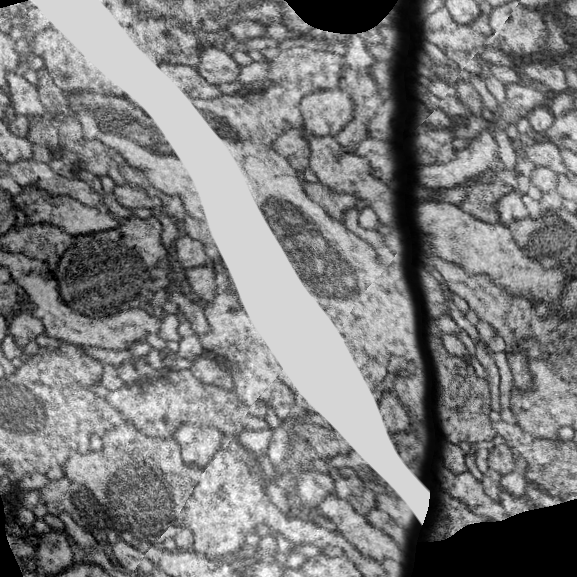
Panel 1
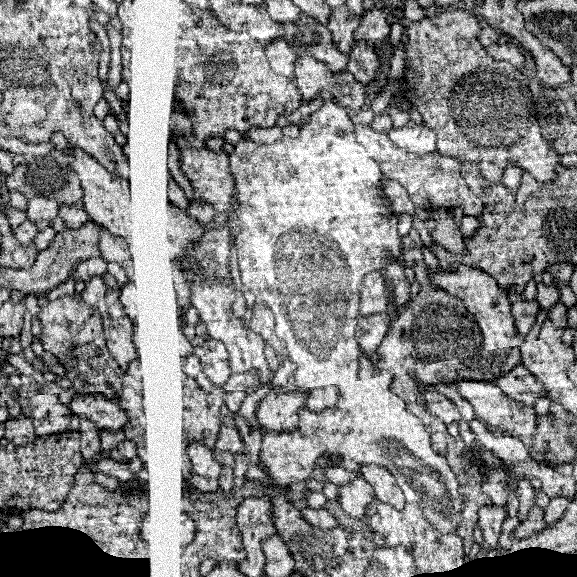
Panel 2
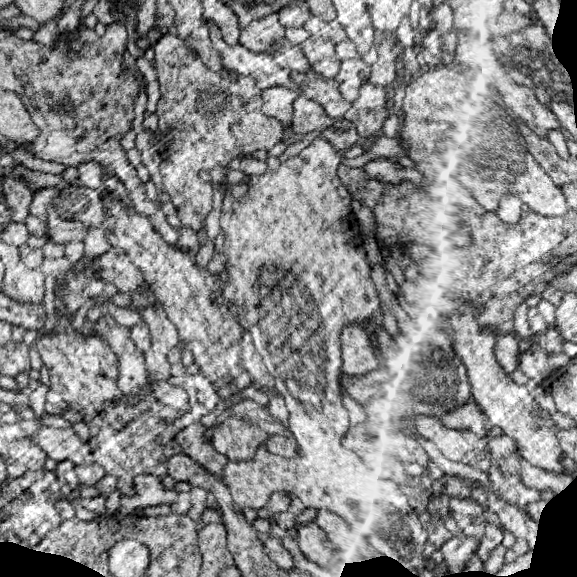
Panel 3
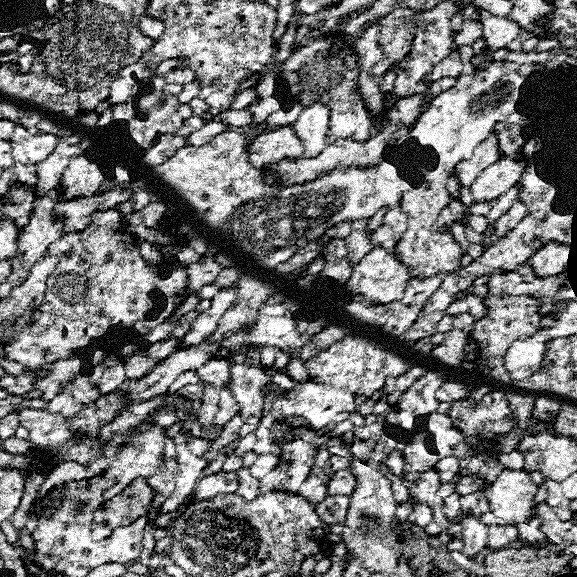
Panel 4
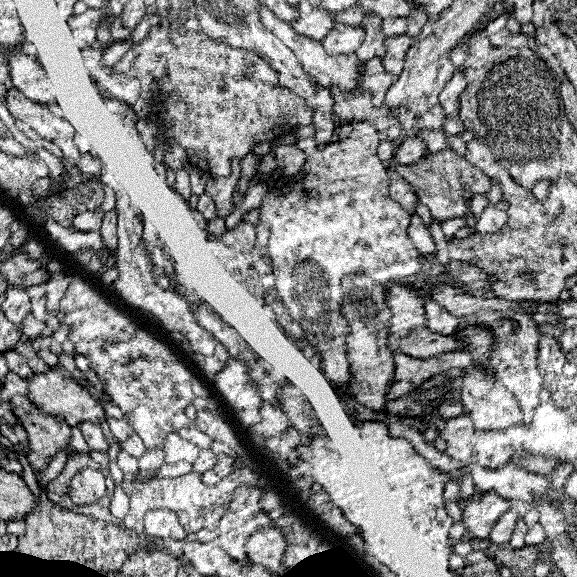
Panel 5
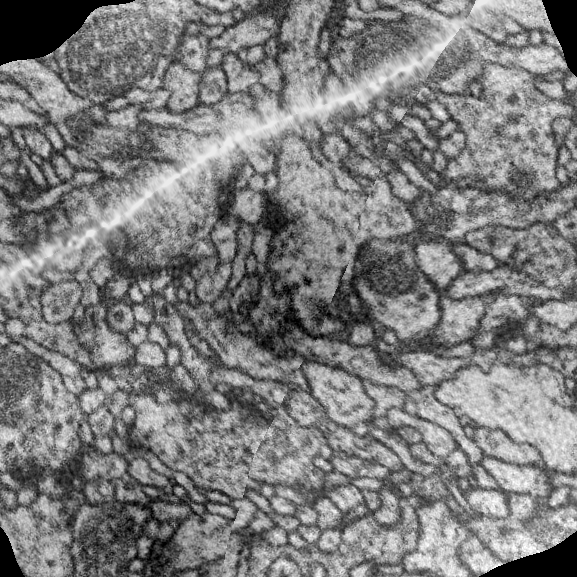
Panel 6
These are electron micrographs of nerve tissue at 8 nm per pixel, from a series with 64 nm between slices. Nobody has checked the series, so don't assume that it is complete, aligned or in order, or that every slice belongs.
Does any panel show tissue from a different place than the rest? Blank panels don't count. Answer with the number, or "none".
none

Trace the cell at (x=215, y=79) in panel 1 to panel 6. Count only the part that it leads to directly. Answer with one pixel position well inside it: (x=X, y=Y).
(x=535, y=481)

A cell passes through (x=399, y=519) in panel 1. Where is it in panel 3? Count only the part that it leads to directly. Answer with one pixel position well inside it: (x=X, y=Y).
(x=327, y=65)

